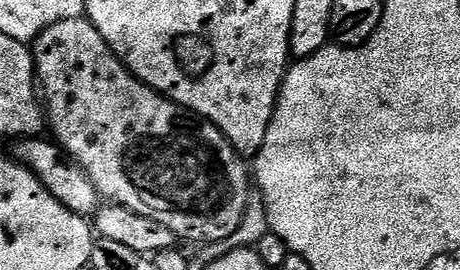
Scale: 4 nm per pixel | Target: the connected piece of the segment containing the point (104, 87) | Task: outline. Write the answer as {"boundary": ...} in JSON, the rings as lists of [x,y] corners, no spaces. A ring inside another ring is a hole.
{"boundary":[[[86,17],[57,21],[57,25],[49,25],[49,29],[45,29],[36,37],[33,44],[33,54],[37,83],[41,88],[42,102],[45,104],[45,119],[49,124],[49,131],[52,131],[50,134],[53,136],[54,142],[58,143],[75,160],[78,167],[86,173],[89,181],[93,181],[93,185],[99,190],[99,194],[104,200],[129,209],[133,213],[141,213],[141,217],[149,217],[153,221],[158,221],[180,240],[192,239],[193,242],[199,243],[198,245],[206,245],[208,243],[222,243],[232,238],[230,235],[243,223],[243,214],[247,211],[247,198],[250,197],[251,191],[253,195],[253,179],[249,174],[248,164],[247,167],[243,164],[246,163],[244,156],[236,153],[231,142],[212,123],[192,117],[178,103],[174,103],[161,92],[154,91],[148,83],[143,83],[135,78],[127,70],[126,65],[113,53],[113,49],[105,41],[105,37],[101,37],[101,33]]]}

